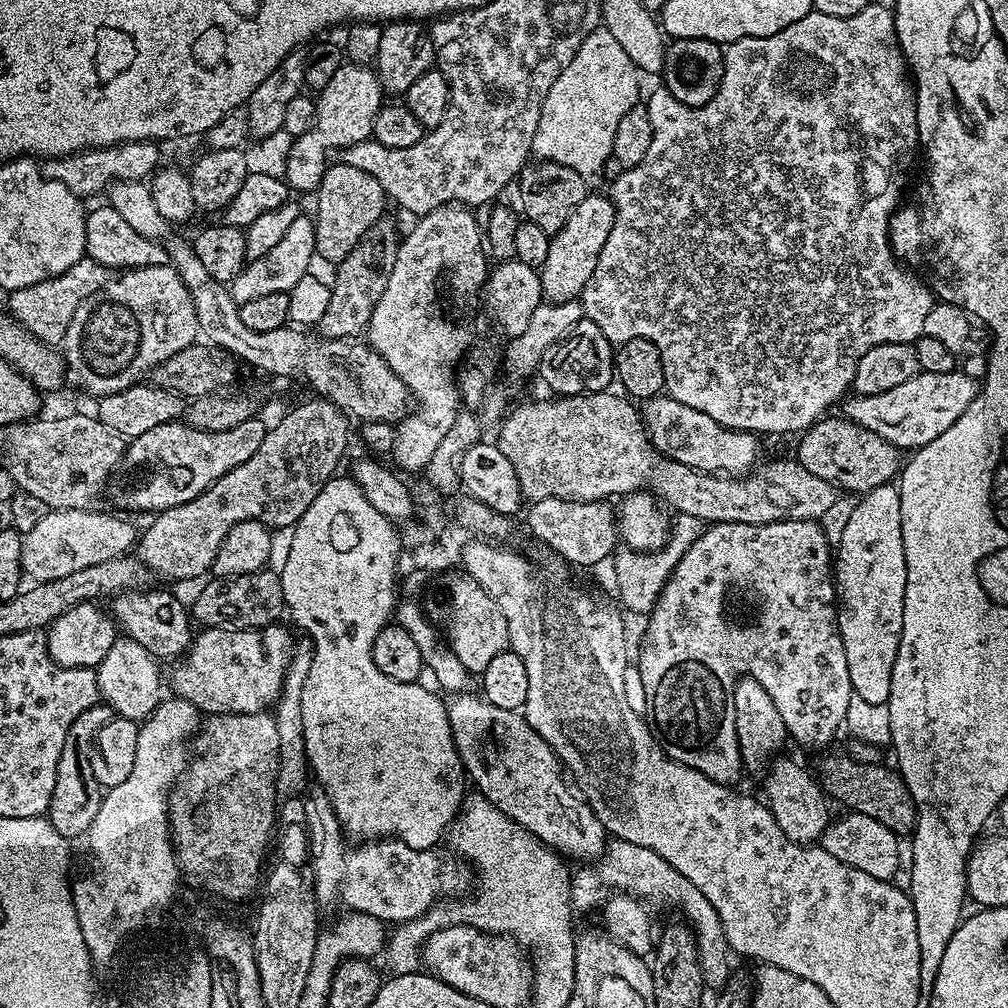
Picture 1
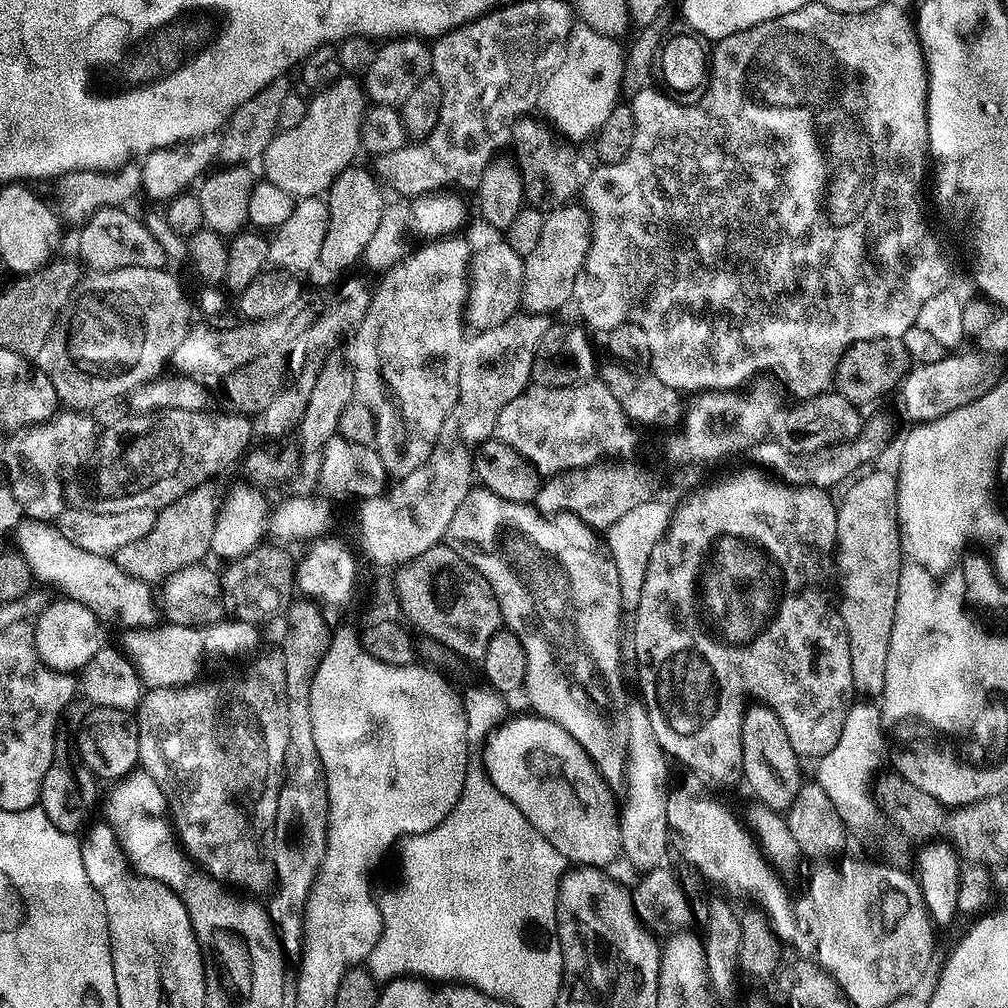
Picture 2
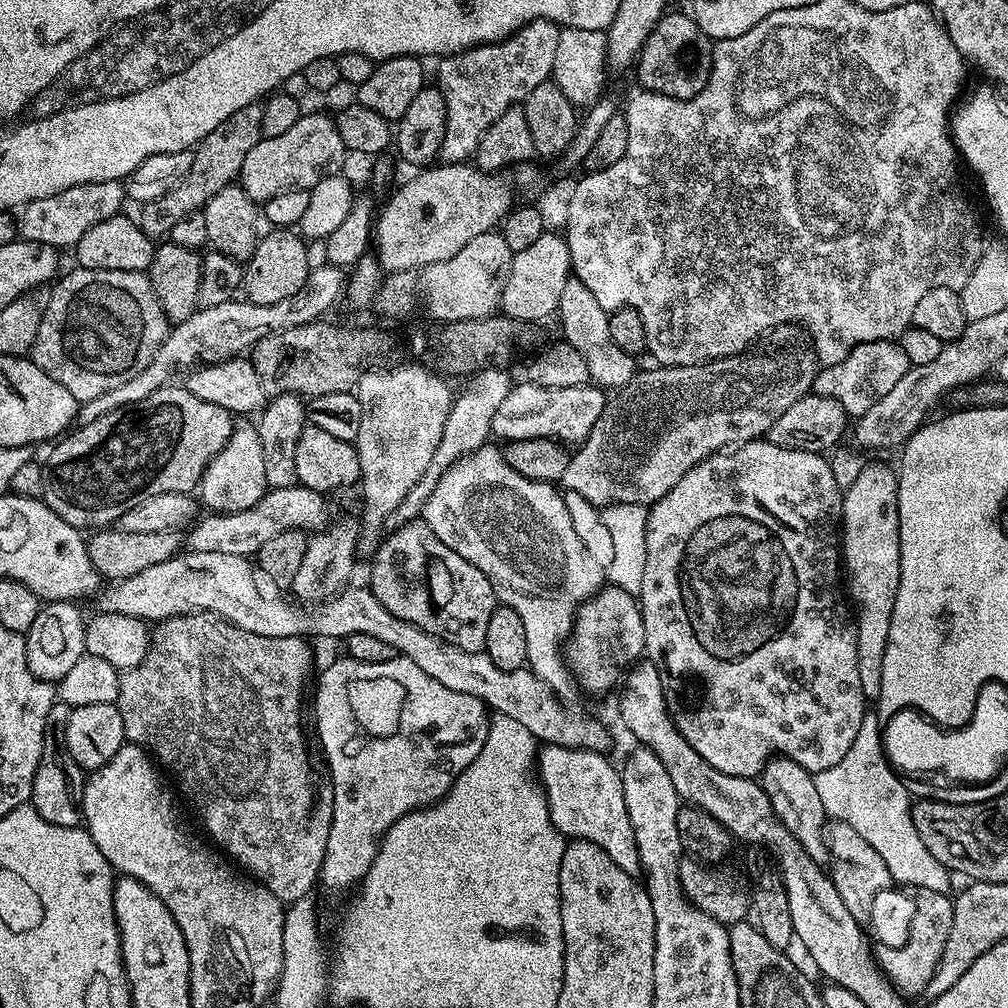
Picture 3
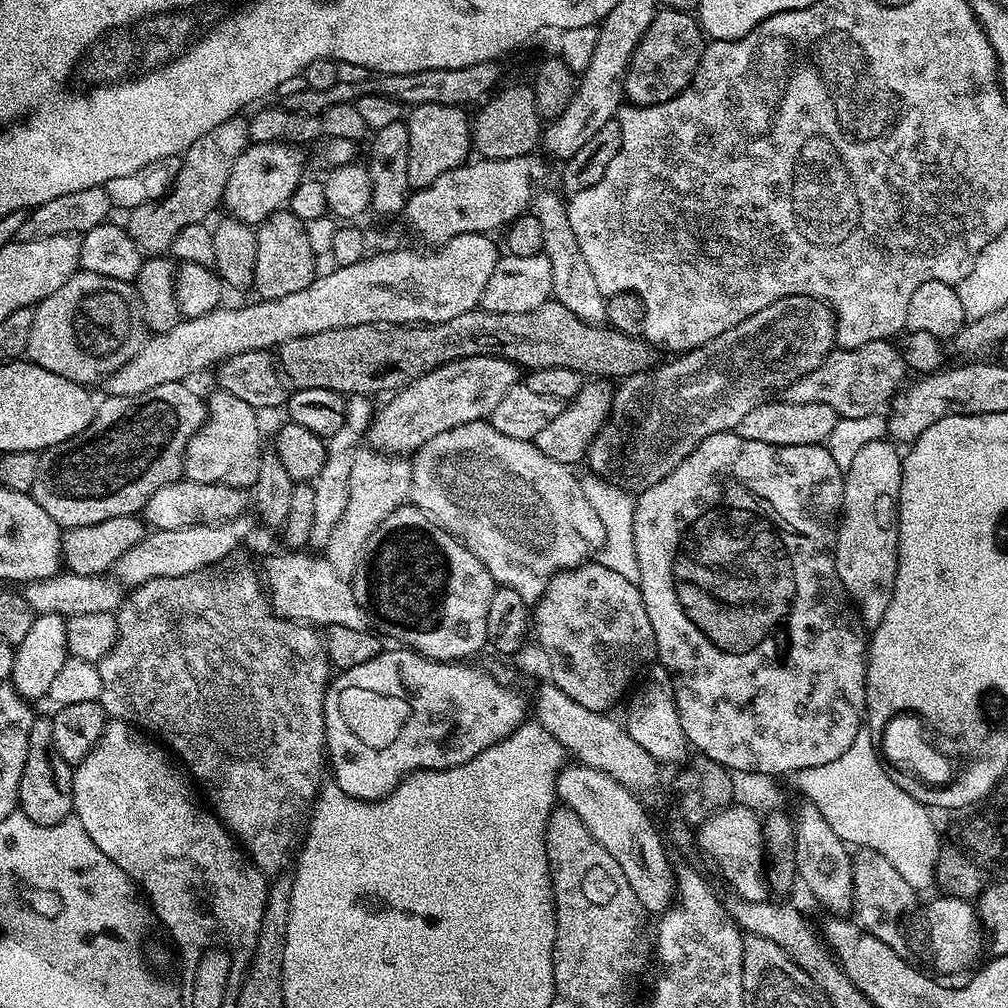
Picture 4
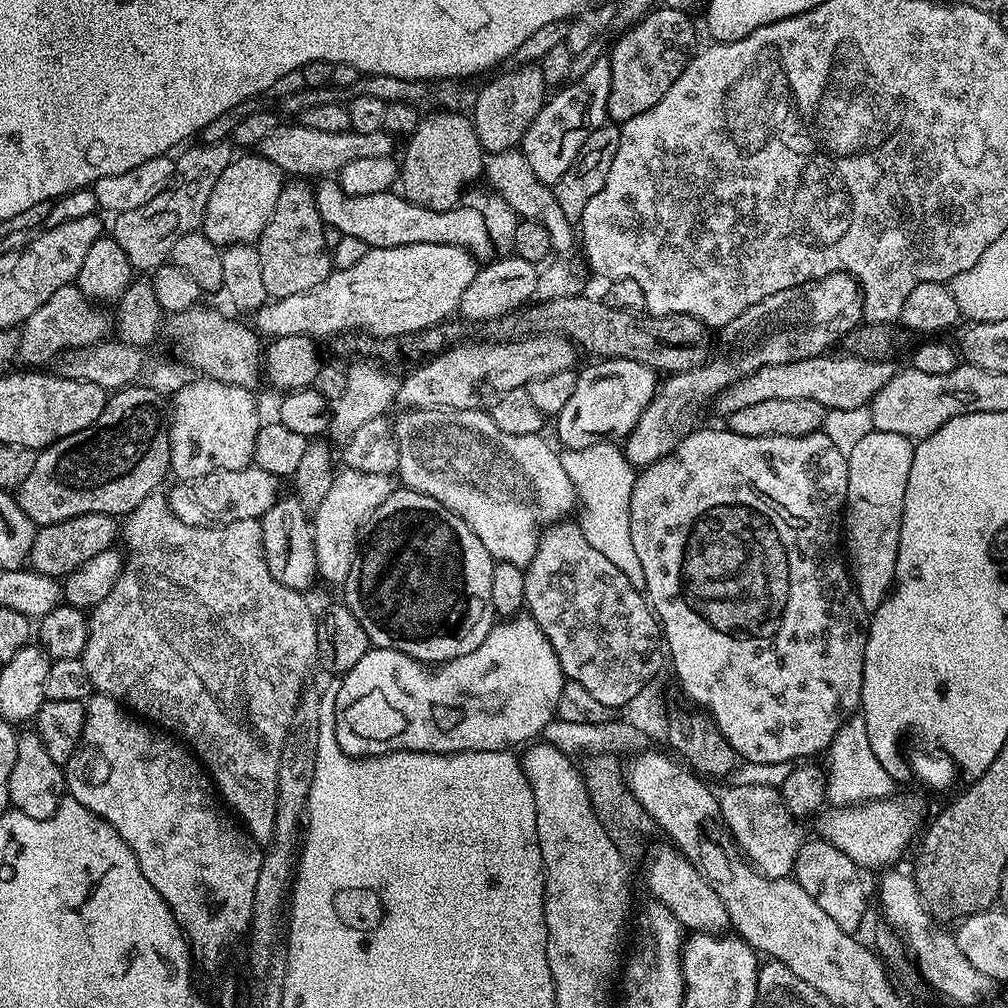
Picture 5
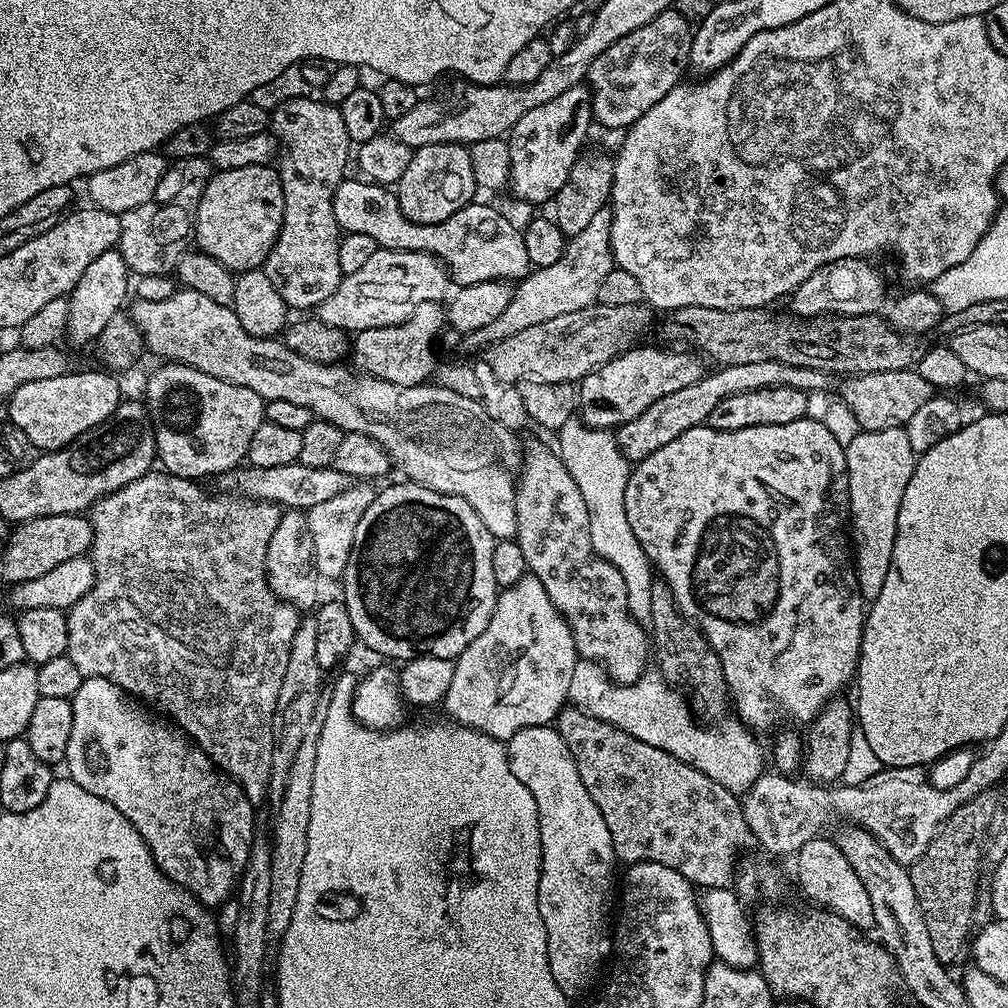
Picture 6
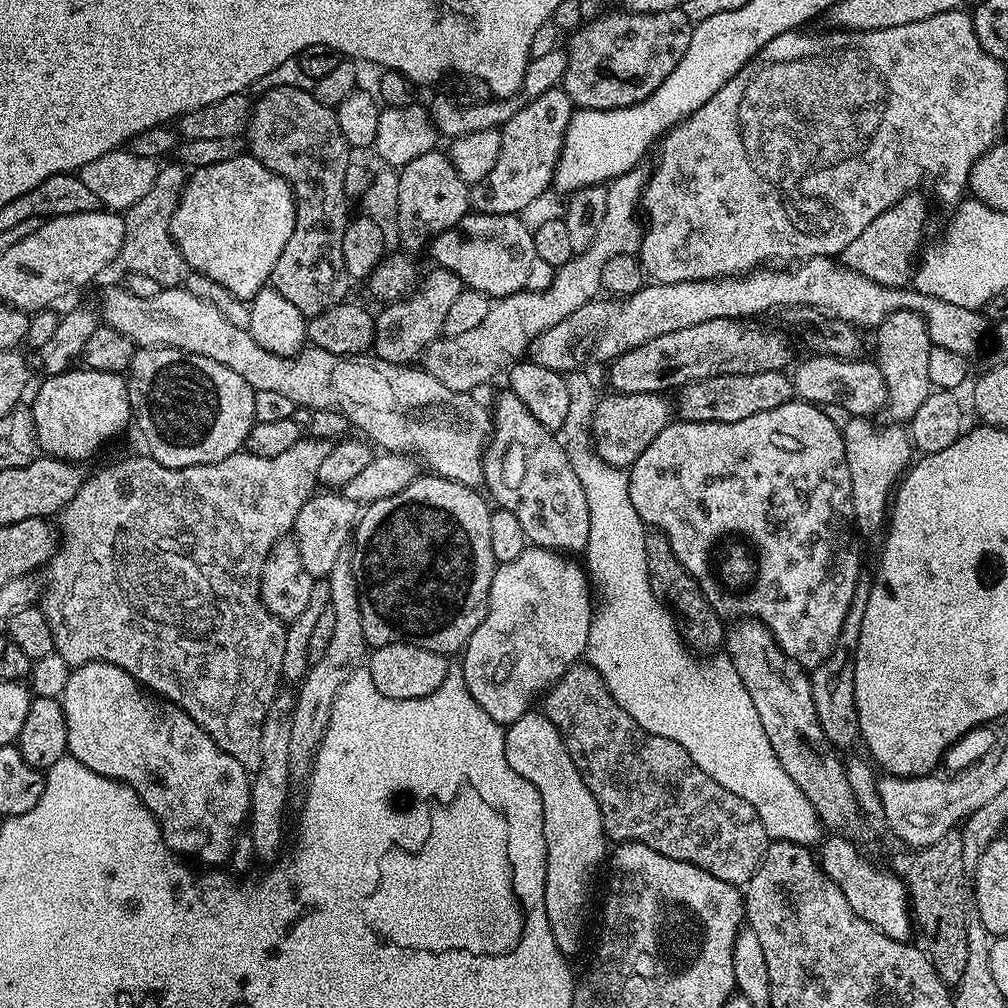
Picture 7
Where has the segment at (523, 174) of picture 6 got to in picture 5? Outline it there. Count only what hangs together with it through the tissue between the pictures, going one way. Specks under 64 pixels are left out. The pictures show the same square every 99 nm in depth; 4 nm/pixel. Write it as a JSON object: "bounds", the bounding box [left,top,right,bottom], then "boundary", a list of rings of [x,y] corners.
{"bounds":[518,58,611,186],"boundary":[[[601,58],[593,62],[590,70],[586,70],[586,74],[565,83],[545,99],[537,117],[530,123],[529,129],[518,145],[519,151],[524,153],[526,162],[530,162],[530,170],[543,184],[555,186],[562,178],[562,174],[566,174],[566,170],[570,170],[570,166],[578,158],[582,142],[590,138],[595,128],[600,128],[606,123],[611,93],[610,66],[607,59]]]}

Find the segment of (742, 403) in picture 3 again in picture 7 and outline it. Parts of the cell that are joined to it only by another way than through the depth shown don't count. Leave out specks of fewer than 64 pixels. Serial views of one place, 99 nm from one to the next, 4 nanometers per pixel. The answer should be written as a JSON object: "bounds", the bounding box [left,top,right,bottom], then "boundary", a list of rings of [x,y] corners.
{"bounds":[838,194,928,288],"boundary":[[[909,194],[901,198],[890,210],[886,210],[846,246],[838,260],[845,268],[860,272],[866,278],[882,286],[903,288],[913,279],[914,260],[912,255],[920,244],[920,231],[924,228],[924,219],[928,216],[928,206],[920,194]]]}

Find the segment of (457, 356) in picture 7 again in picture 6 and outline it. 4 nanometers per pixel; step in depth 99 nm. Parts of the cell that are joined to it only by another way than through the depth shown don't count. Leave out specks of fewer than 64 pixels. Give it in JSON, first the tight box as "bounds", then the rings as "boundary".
{"bounds":[463,207,614,348],"boundary":[[[607,207],[594,214],[594,222],[582,230],[582,234],[571,237],[567,241],[562,258],[554,262],[554,266],[546,266],[529,271],[523,280],[513,287],[510,306],[490,322],[490,326],[482,326],[482,330],[474,330],[463,337],[468,348],[476,348],[505,340],[526,326],[538,326],[538,322],[550,322],[550,318],[558,318],[558,314],[570,314],[574,310],[589,308],[597,303],[598,286],[602,286],[606,274],[614,266],[612,243],[610,242],[610,226],[612,214]]]}

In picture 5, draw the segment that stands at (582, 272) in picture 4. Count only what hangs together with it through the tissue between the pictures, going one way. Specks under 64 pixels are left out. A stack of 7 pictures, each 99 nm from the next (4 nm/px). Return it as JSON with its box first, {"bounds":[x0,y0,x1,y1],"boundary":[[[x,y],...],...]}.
{"bounds":[484,148,578,253],"boundary":[[[516,148],[504,152],[493,152],[487,157],[484,166],[484,176],[492,183],[491,191],[504,199],[515,210],[520,218],[534,218],[550,234],[553,253],[568,252],[577,247],[578,232],[573,221],[562,214],[562,206],[558,206],[555,191],[549,185],[543,184],[536,174],[530,170],[530,162],[526,162],[524,153]]]}

